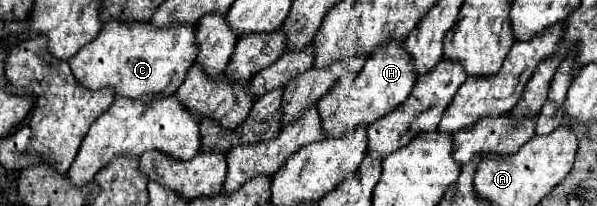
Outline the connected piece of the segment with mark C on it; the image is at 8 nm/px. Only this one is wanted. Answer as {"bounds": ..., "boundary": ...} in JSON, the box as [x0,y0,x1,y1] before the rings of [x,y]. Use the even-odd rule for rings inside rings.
{"bounds":[69,21,195,99],"boundary":[[[109,21],[99,31],[97,39],[87,43],[75,57],[69,59],[69,67],[87,89],[111,87],[115,97],[145,99],[147,95],[175,93],[187,75],[187,67],[195,63],[195,27],[173,25],[167,29],[155,29],[151,23],[119,23]]]}

